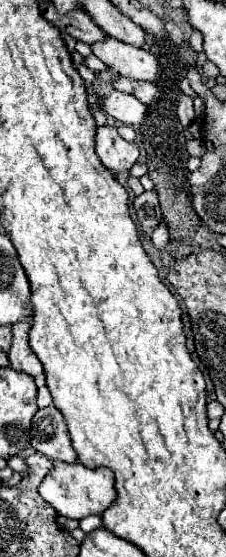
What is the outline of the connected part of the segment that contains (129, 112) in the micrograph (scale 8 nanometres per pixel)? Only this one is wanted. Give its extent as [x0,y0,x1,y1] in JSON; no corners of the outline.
[101,91,147,127]

